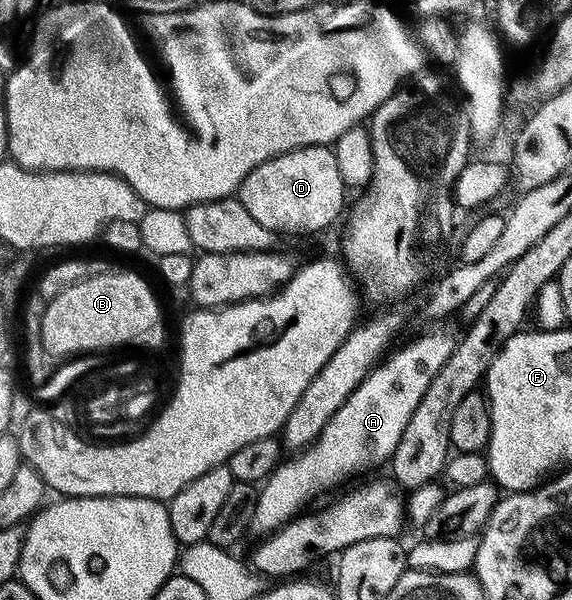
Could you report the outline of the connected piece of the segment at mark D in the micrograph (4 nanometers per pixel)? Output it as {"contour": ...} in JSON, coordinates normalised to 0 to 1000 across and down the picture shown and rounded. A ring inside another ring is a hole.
{"contour":[[[552,242],[500,252],[449,275],[449,282],[425,297],[414,330],[463,382],[490,393],[537,392],[542,385],[568,383],[593,357],[601,357],[600,322],[603,310],[589,283],[584,250],[572,242]]]}

